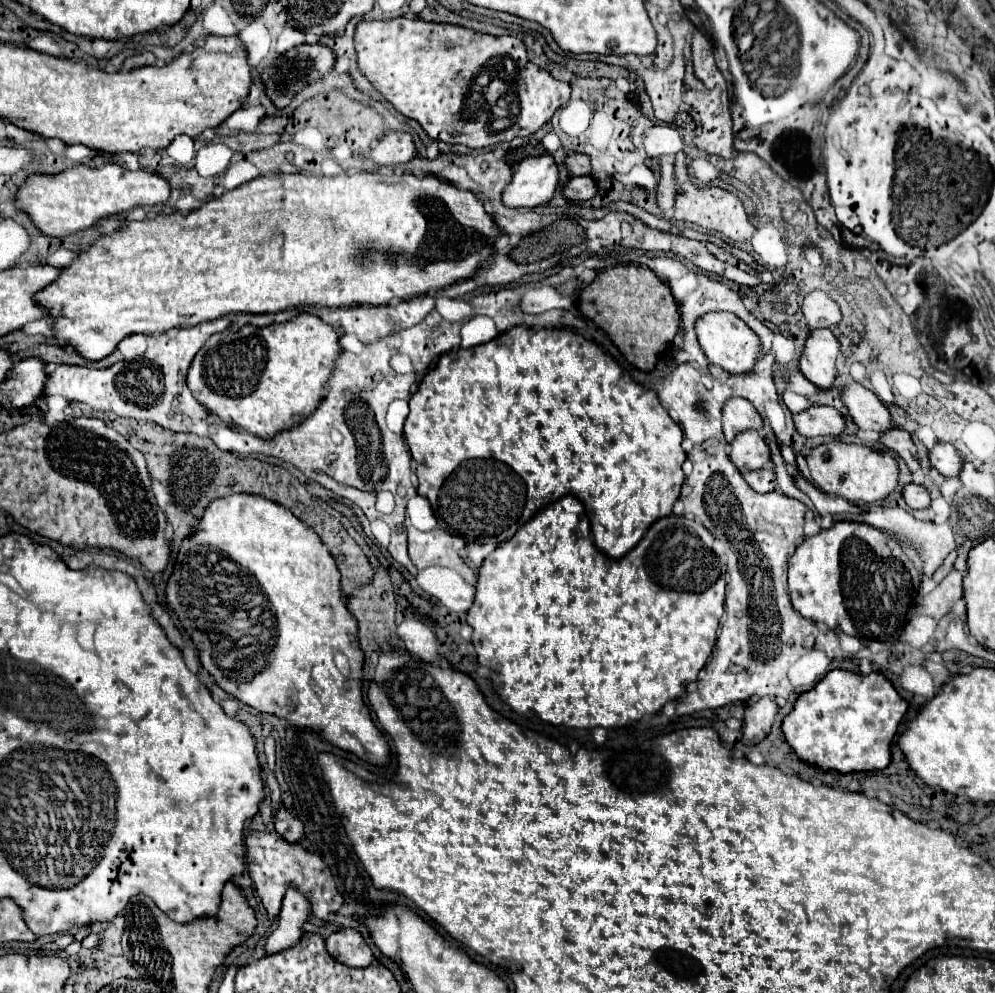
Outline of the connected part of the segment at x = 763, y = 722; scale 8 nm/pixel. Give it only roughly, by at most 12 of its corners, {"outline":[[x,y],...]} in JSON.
{"outline":[[760,698],[746,708],[744,744],[770,734],[780,706]]}

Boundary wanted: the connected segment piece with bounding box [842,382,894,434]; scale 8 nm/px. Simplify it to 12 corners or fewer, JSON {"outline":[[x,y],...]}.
{"outline":[[860,384],[842,390],[860,430],[894,428],[890,410]]}

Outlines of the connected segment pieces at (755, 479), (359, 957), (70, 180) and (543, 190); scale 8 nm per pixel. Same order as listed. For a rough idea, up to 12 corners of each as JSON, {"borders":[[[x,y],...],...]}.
{"borders":[[[774,468],[742,472],[760,494],[776,490]],[[354,928],[330,934],[326,948],[334,960],[370,966],[370,946]],[[72,166],[30,176],[18,206],[48,236],[70,236],[166,204],[154,170]],[[526,158],[502,192],[506,206],[536,208],[552,200],[558,164]]]}

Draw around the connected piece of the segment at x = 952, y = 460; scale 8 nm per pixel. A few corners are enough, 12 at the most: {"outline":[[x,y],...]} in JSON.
{"outline":[[940,442],[930,462],[946,478],[958,478],[964,464],[954,446]]}

